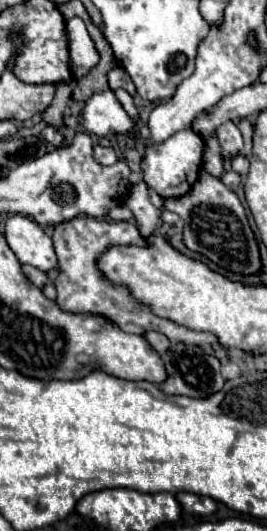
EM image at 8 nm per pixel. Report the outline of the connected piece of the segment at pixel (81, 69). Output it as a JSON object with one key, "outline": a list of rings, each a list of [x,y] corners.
{"outline":[[[80,18],[68,20],[66,32],[68,32],[68,42],[70,42],[70,70],[72,70],[72,76],[80,80],[98,64],[98,54]]]}

